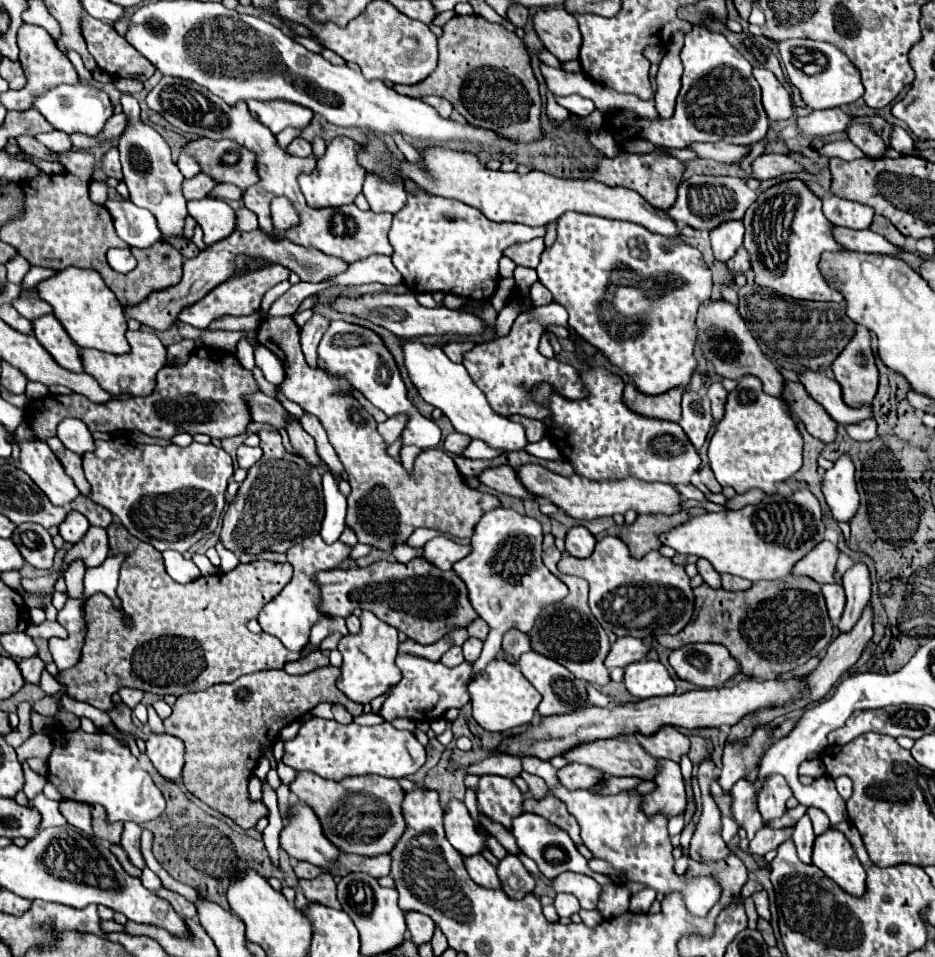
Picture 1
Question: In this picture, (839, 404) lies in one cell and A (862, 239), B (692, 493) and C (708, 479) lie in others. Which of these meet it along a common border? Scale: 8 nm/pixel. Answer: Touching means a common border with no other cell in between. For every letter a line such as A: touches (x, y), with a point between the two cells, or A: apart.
A: apart
B: apart
C: apart

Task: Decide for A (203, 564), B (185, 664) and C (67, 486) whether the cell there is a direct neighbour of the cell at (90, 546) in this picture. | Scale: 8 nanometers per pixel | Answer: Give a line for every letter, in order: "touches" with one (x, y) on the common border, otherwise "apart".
A: apart
B: touches (109, 541)
C: apart

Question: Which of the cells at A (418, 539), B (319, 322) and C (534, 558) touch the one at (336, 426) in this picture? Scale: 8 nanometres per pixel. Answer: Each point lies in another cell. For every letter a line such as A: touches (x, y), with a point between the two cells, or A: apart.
A: touches (424, 527)
B: touches (303, 351)
C: touches (480, 518)

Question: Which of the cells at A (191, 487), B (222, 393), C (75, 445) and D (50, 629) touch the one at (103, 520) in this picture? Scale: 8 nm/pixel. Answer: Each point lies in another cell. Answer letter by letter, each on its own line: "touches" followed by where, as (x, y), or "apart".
A: touches (103, 507)
B: apart
C: apart
D: apart

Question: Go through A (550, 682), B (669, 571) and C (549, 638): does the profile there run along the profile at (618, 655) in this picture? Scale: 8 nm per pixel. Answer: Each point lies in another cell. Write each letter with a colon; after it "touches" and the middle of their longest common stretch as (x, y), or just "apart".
A: apart
B: touches (633, 636)
C: touches (606, 657)

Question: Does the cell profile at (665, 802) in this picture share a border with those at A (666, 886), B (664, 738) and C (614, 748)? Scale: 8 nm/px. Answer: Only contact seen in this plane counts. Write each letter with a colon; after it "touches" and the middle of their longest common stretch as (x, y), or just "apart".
A: touches (654, 812)
B: touches (669, 759)
C: touches (655, 770)

